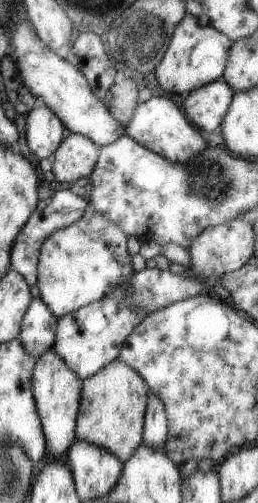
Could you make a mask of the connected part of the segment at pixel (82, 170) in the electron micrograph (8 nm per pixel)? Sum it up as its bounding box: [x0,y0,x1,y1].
[51,133,97,182]

